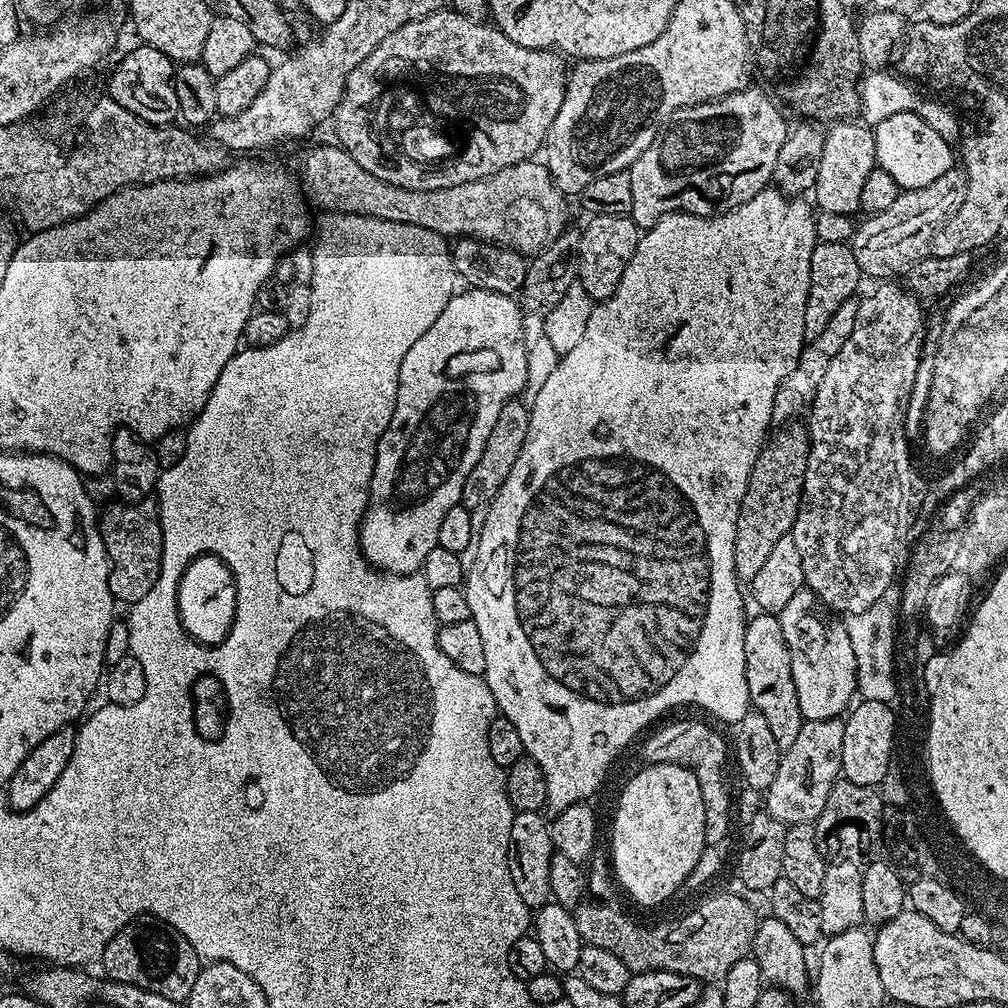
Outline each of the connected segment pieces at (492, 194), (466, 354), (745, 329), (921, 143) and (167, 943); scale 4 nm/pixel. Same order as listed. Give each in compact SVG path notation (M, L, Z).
M333 146L314 149L305 158L298 180L303 195L313 205L329 208L332 214L373 216L425 228L445 238L471 238L521 254L537 254L550 247L569 224L564 193L557 190L547 163L536 163L535 159L523 160L484 180L464 185L449 183L446 188L434 189L400 187L362 169L346 149Z
M481 288L460 290L453 295L451 302L446 306L446 310L442 310L442 314L438 314L438 318L434 318L434 326L430 326L430 330L426 330L426 334L422 334L422 338L418 338L418 342L414 342L414 346L410 346L410 350L406 350L406 358L402 358L402 370L398 374L398 383L400 385L398 386L398 398L394 406L394 414L390 418L390 426L386 426L386 430L376 447L376 461L374 462L372 481L370 482L370 490L368 491L368 509L364 511L364 518L360 523L360 549L363 550L365 558L368 559L368 563L373 568L393 576L410 576L419 573L423 569L426 557L430 555L430 550L438 547L438 529L442 527L442 518L446 518L446 510L450 510L455 504L460 503L460 495L462 494L462 486L466 482L466 474L470 474L470 470L474 470L478 458L482 458L482 446L486 446L486 438L490 438L490 429L494 427L494 421L498 419L498 414L501 412L502 406L506 402L517 399L521 395L520 391L528 384L528 352L523 348L524 324L520 321L520 316L522 317L521 305L511 296L494 294L490 290L482 290Z
M769 186L754 194L750 202L738 206L733 212L727 212L725 216L695 216L689 212L672 212L664 216L655 226L647 229L641 235L634 258L626 266L626 274L622 274L622 282L618 282L618 290L609 300L599 301L590 314L586 330L578 341L578 346L570 350L570 354L559 357L556 365L548 372L548 377L540 384L536 397L530 400L530 430L526 430L526 442L522 446L522 454L518 454L518 462L514 462L514 470L506 482L502 482L502 490L494 498L494 502L488 505L483 513L482 523L478 528L478 539L474 544L476 557L470 560L470 575L466 580L464 593L470 602L472 620L478 626L478 634L482 634L482 643L486 649L486 670L482 677L488 685L490 694L494 698L499 715L510 718L514 722L514 730L522 737L522 746L525 753L541 767L546 780L546 794L548 795L547 807L553 813L566 810L566 806L574 806L578 802L587 801L588 796L596 792L596 784L604 780L608 767L616 760L616 755L635 738L639 737L647 724L655 725L660 712L668 708L676 708L679 704L697 704L700 708L706 708L710 715L717 716L724 724L735 726L739 724L750 710L748 687L746 686L746 650L744 649L744 600L740 597L741 581L736 578L734 570L734 534L736 533L736 519L738 518L738 506L742 502L742 494L746 494L746 482L750 478L750 470L758 458L760 449L764 447L764 441L770 432L772 424L772 411L774 410L774 394L778 394L778 386L794 370L798 362L800 352L806 343L804 335L804 311L808 301L808 287L810 286L810 254L814 254L817 246L816 217L813 209L804 205L800 198L789 198L775 186Z
M903 112L886 118L881 124L875 125L874 135L876 163L894 178L901 190L930 186L930 182L942 178L946 170L954 167L953 145L944 140L942 134L938 134L938 130L931 128L921 116L916 116L913 112Z
M163 922L127 924L106 946L102 957L103 975L110 980L126 982L130 986L142 986L142 990L150 990L154 994L162 994L162 998L170 998L177 1002L186 1002L190 998L190 990L194 990L194 982L198 982L198 974L202 961L194 954L194 946L186 942L186 938L178 930Z

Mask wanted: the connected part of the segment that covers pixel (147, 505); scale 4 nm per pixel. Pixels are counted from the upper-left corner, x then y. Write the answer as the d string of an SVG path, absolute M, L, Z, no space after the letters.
M152 498L113 502L99 513L98 527L104 549L108 551L108 585L113 601L125 600L128 606L137 604L154 590L154 582L158 582L164 561L164 531L160 525L159 503Z

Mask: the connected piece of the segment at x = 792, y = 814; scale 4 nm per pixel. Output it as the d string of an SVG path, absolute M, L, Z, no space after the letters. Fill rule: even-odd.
M843 719L805 720L802 730L798 730L798 738L794 738L789 748L783 749L778 774L774 774L774 782L770 782L763 793L763 811L785 826L815 822L822 814L822 806L826 806L830 790L842 776L843 733Z

